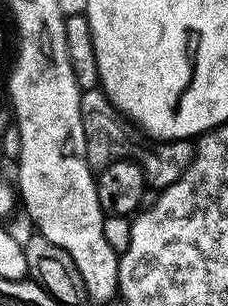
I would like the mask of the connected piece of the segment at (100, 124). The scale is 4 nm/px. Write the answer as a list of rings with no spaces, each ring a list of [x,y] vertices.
[[[102,88],[84,89],[81,99],[81,123],[85,127],[85,155],[92,170],[101,171],[115,161],[136,161],[143,168],[146,184],[160,191],[167,189],[185,171],[195,158],[195,145],[190,140],[161,141],[144,135],[116,109]]]

